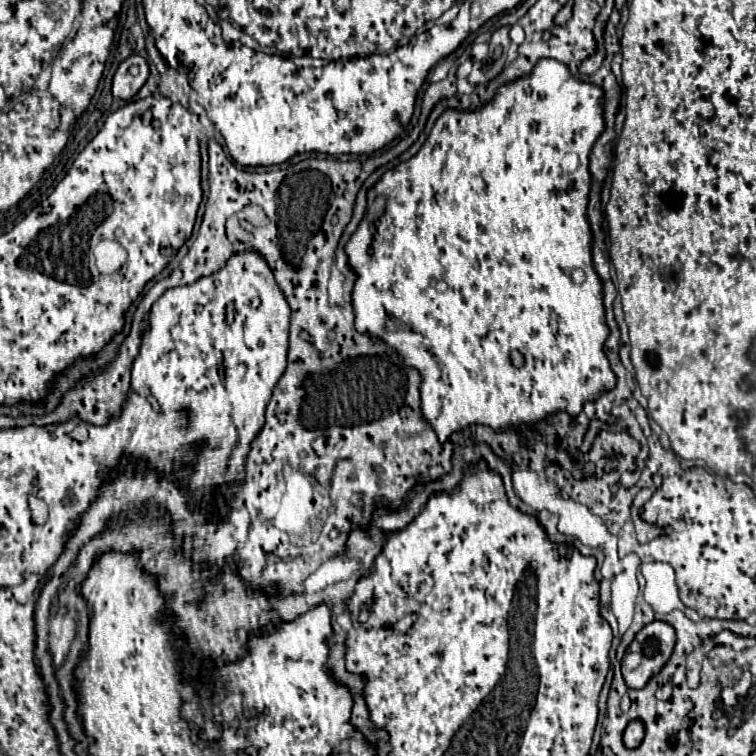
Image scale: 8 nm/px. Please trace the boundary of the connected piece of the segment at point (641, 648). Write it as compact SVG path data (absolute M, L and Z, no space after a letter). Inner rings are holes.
M666 622L646 624L626 650L622 660L622 676L628 688L644 688L668 662L676 644L674 628Z

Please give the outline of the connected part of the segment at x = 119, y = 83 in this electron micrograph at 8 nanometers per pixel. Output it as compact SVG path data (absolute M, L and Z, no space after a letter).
M132 54L116 70L112 80L112 94L120 100L130 100L144 86L146 78L148 78L148 62L142 56Z

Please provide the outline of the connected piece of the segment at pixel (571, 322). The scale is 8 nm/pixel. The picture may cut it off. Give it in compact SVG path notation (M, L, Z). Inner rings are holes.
M542 58L532 72L526 78L516 78L514 82L506 82L498 86L494 100L482 104L478 110L466 112L448 108L442 112L442 116L436 120L428 140L418 150L416 156L412 156L408 162L404 162L398 168L386 170L386 174L368 190L368 204L372 204L380 194L386 196L386 208L380 214L380 218L374 220L374 224L364 220L360 222L358 230L352 234L348 244L344 246L344 252L348 256L350 270L356 274L356 282L352 288L352 306L356 316L356 330L360 334L368 334L370 338L382 338L382 342L396 348L404 360L406 366L418 368L422 374L420 384L420 414L426 422L430 422L432 430L436 432L440 444L444 444L452 432L466 430L474 424L490 426L496 432L504 432L508 428L520 428L520 426L536 426L544 418L568 412L572 420L582 412L584 404L588 400L596 400L604 390L612 390L616 386L616 374L610 368L608 356L604 354L604 342L608 340L608 326L604 318L604 304L602 304L602 282L600 276L594 270L592 262L592 230L586 218L588 208L588 194L592 176L588 170L588 160L592 146L596 138L604 132L604 90L594 84L586 84L572 76L568 66L564 62ZM542 160L548 164L552 160L550 176L536 176L544 174L540 172ZM574 268L582 268L586 272L586 280L582 284L574 284L570 274ZM402 310L398 318L408 318L406 326L402 320L394 318L394 312ZM512 352L520 352L524 356L522 366L512 364Z

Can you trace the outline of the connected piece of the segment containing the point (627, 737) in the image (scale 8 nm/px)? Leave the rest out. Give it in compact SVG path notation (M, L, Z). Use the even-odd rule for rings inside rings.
M632 720L624 730L624 746L626 748L638 748L644 738L644 726L640 720Z

